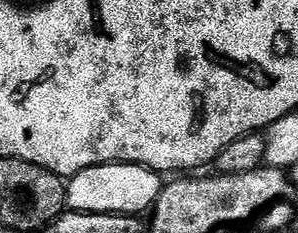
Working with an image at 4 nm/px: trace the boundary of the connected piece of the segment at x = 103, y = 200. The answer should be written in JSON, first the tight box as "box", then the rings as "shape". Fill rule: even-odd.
{"box":[66,164,165,216],"shape":[[[98,164],[70,177],[66,186],[67,208],[72,212],[120,212],[133,216],[154,208],[155,200],[163,193],[165,180],[143,164]]]}

